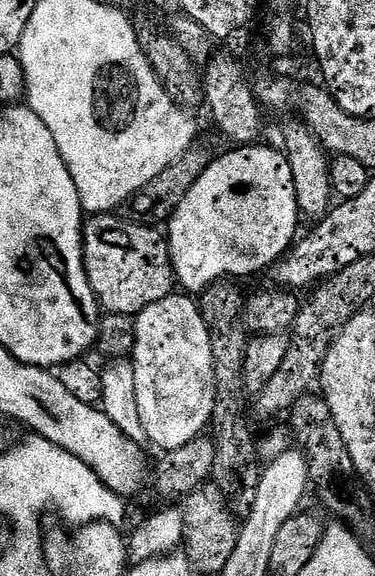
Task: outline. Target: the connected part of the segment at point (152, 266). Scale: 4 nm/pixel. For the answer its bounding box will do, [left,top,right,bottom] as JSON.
[83,213,175,316]

